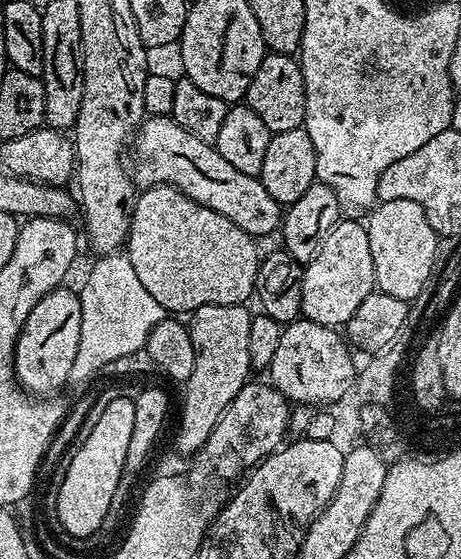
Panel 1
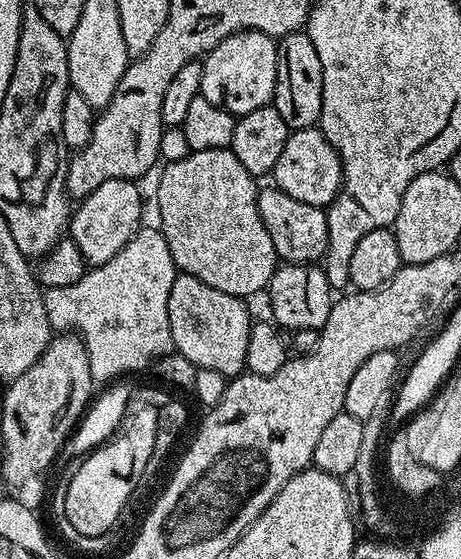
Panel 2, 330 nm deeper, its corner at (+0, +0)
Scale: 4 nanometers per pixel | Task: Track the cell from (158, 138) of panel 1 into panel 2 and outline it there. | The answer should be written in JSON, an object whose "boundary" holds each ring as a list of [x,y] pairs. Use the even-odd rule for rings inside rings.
{"boundary":[[[275,186],[261,187],[257,191],[256,201],[262,226],[266,226],[266,234],[270,234],[276,255],[281,261],[315,265],[323,261],[328,253],[328,213],[325,209],[298,202],[298,198],[290,198],[290,194]]]}

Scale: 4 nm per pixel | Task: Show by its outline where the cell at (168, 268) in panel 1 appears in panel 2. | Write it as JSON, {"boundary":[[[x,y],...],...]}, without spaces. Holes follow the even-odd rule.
{"boundary":[[[231,147],[219,148],[218,150],[198,150],[189,152],[186,158],[169,160],[159,169],[160,181],[156,184],[156,208],[160,211],[160,221],[158,227],[160,233],[166,238],[166,246],[170,246],[170,258],[174,258],[177,269],[183,275],[198,278],[198,282],[206,282],[206,286],[214,286],[214,290],[222,290],[222,294],[234,294],[241,298],[249,298],[255,292],[263,293],[267,289],[270,278],[276,273],[278,267],[278,257],[274,250],[274,242],[270,234],[266,234],[266,226],[262,226],[262,218],[258,214],[258,202],[256,194],[258,191],[257,181],[238,162],[238,158],[233,154]]]}

